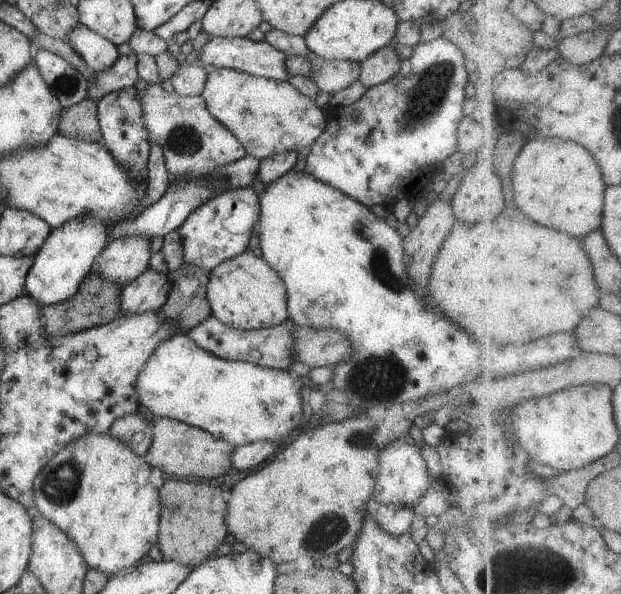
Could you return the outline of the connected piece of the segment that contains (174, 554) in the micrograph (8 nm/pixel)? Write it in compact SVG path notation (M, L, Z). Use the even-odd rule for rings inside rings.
M166 478L159 489L161 497L160 525L156 545L164 559L196 568L207 561L227 537L225 511L227 502L222 490L209 480Z

